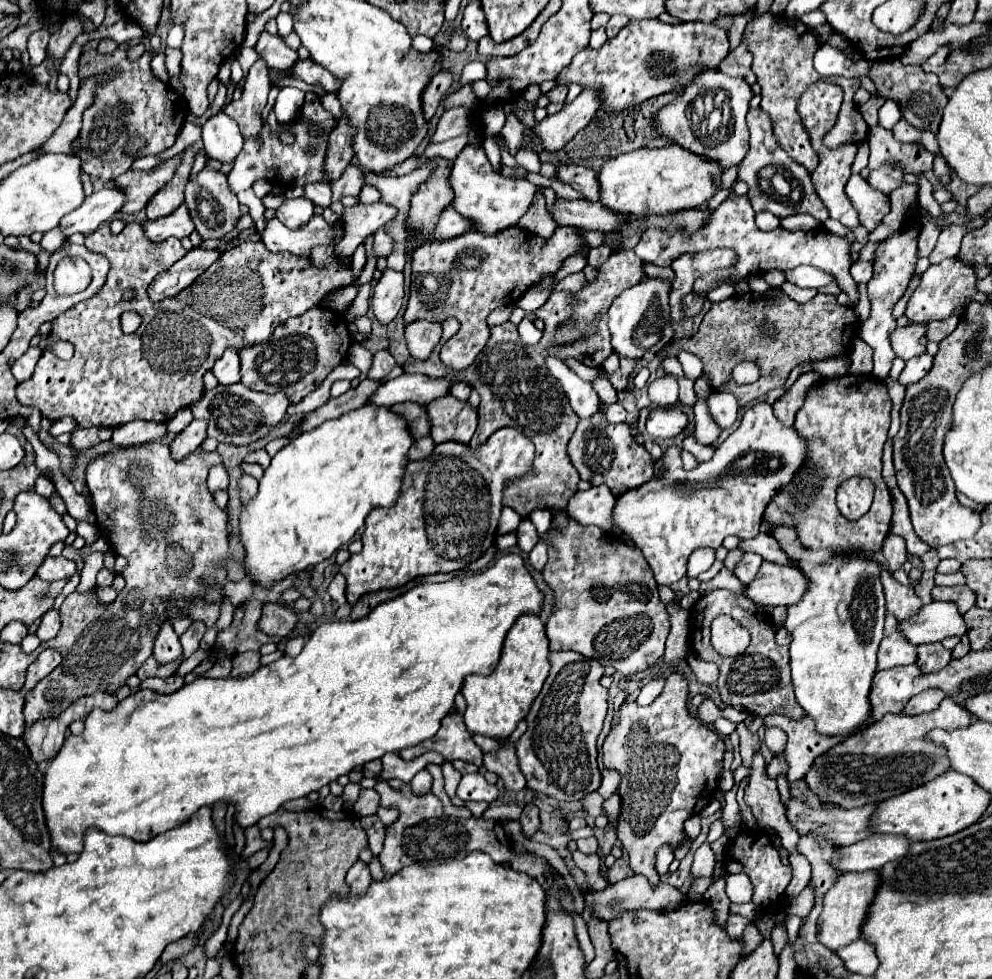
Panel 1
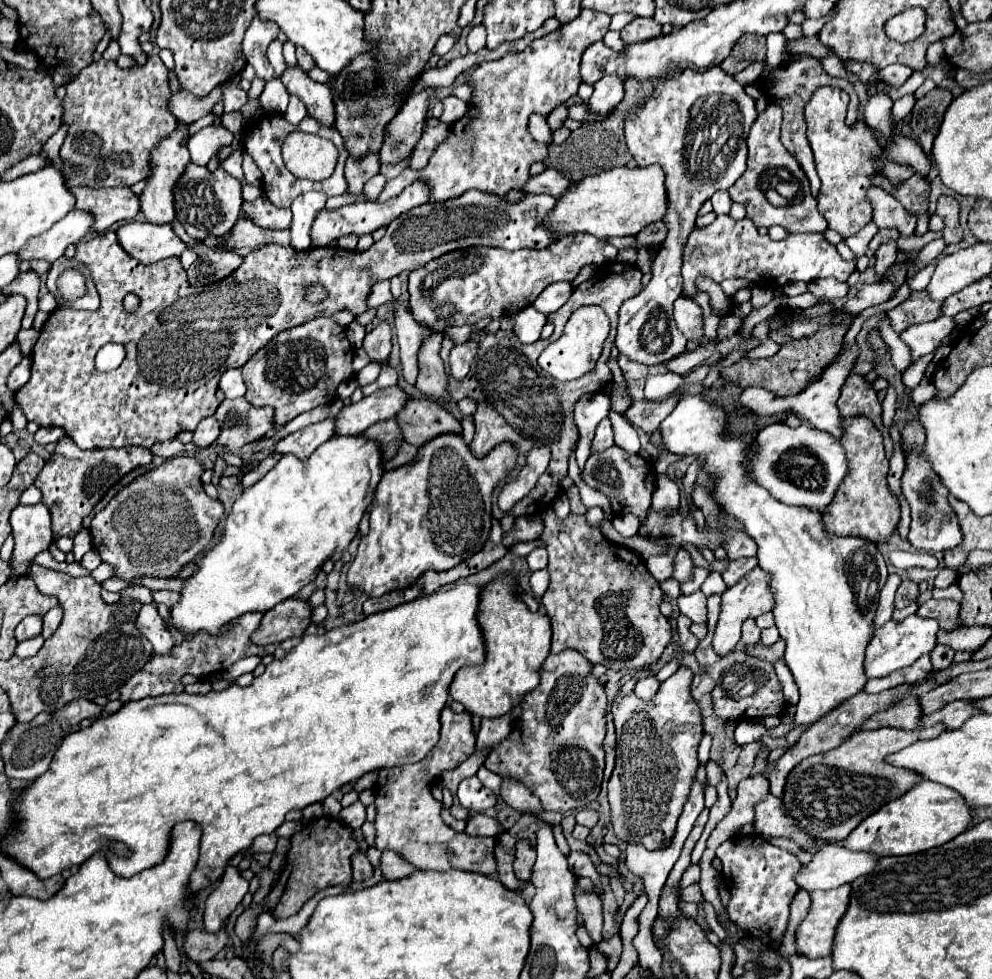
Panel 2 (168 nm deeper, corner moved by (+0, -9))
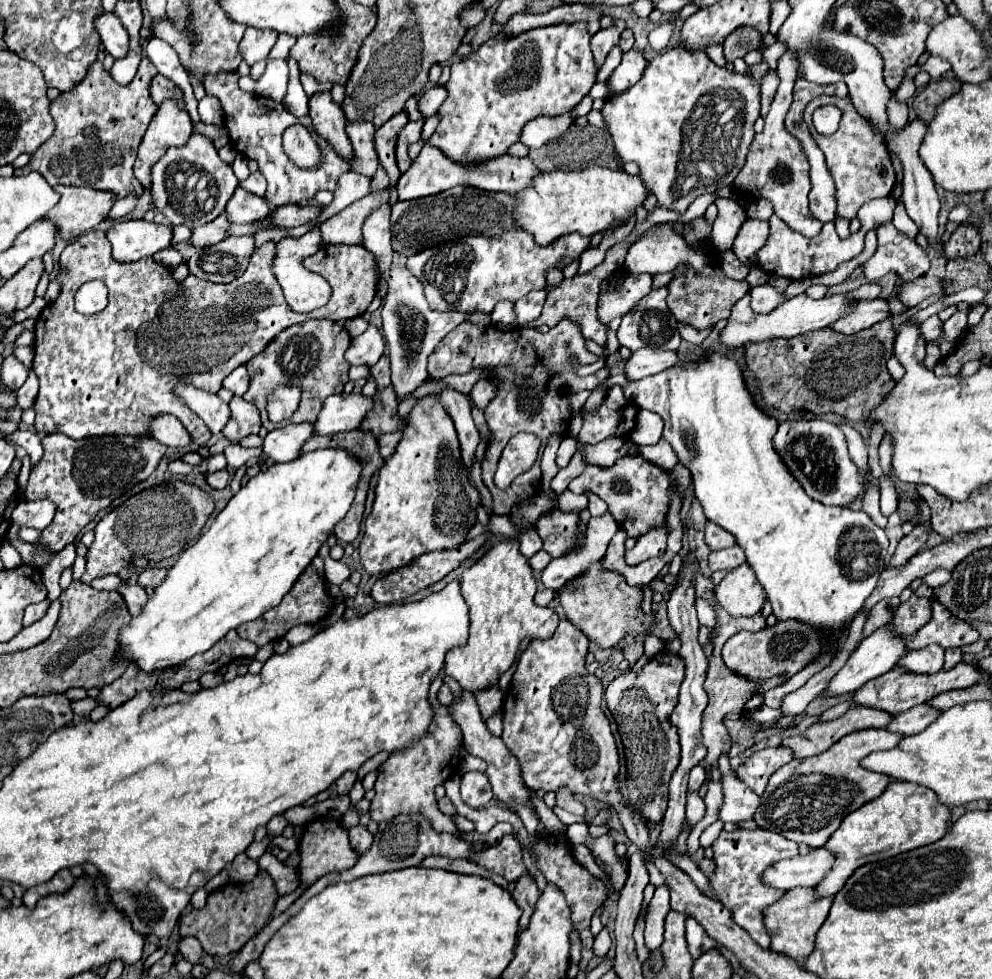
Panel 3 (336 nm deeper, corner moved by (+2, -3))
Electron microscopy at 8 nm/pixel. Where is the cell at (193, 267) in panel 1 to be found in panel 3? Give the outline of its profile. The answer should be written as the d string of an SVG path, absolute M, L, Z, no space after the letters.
M227 237L217 245L199 249L187 261L189 273L207 281L229 283L245 273L253 251L253 237Z

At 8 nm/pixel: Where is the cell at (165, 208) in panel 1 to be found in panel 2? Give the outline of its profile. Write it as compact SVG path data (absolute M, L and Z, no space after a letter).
M177 123L175 131L169 133L153 151L151 151L151 175L147 177L147 185L139 197L141 201L141 211L147 217L149 223L171 223L175 219L173 213L173 185L177 183L177 177L185 171L185 165L191 161L189 159L189 149L187 149L187 141L189 141L189 125L185 123Z

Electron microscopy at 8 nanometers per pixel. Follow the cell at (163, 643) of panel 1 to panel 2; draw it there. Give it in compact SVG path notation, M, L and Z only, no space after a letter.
M155 603L141 607L141 611L139 611L139 615L137 615L135 627L151 641L153 651L155 651L157 655L165 655L165 653L171 651L173 639L171 639L169 631L165 629L165 621L159 617Z

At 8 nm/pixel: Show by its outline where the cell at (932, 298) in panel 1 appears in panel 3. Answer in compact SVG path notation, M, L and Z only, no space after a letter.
M873 299L873 301L859 301L851 315L835 321L831 329L841 331L841 333L857 333L861 329L867 329L891 315L889 311L889 301L887 299Z

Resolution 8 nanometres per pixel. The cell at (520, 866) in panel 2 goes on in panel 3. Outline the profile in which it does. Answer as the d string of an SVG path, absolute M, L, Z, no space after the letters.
M527 873L527 875L523 875L523 879L519 879L519 881L515 881L515 883L507 883L507 885L503 885L503 887L513 895L515 903L521 907L523 915L521 915L519 927L525 929L525 927L529 925L529 917L531 917L531 913L533 913L533 909L535 909L535 901L539 899L539 893L541 893L541 891L537 889L537 885L535 885L535 879Z

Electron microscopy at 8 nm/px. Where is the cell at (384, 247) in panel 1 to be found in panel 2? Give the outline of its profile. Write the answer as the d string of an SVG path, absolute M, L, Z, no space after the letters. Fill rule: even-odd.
M467 191L459 197L441 203L425 203L399 215L389 223L385 237L381 241L375 241L366 251L340 248L335 251L331 247L295 251L293 247L265 245L249 253L245 257L245 263L241 265L241 269L237 269L237 273L233 273L233 277L227 277L207 287L193 287L187 283L187 273L181 267L179 257L141 265L137 259L127 257L113 231L97 233L89 237L91 241L79 241L75 245L73 259L89 267L97 293L101 295L101 307L97 311L75 311L63 305L49 315L31 353L31 379L15 393L15 399L29 421L35 421L39 427L61 427L79 449L119 449L129 445L149 449L159 441L177 437L177 433L181 431L195 431L201 419L217 411L219 401L215 399L215 391L225 369L243 367L257 349L265 347L277 333L285 329L297 327L321 315L331 317L333 313L343 309L347 309L355 317L365 313L369 309L367 297L375 283L391 279L401 271L419 269L427 261L455 249L485 245L515 251L541 249L551 245L555 239L547 229L543 229L541 221L555 203L557 199L549 195L533 195L511 203L505 197L495 197L491 193ZM309 281L325 285L325 289L329 291L325 303L309 305L305 301L303 287ZM127 293L135 293L141 301L137 311L133 313L127 313L123 309L123 299ZM111 341L123 345L127 355L121 367L109 373L101 373L95 369L95 355L105 343ZM137 347L141 347L141 367L137 361Z

